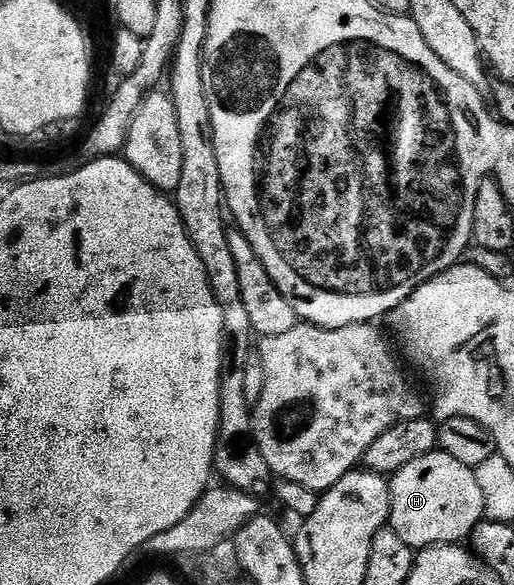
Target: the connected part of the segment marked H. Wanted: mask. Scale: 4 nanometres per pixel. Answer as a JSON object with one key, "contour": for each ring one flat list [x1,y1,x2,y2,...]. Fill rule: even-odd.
{"contour":[[440,450,435,452,428,452,419,458,415,458,411,462,407,462,407,466,395,473,392,477,389,486,389,497,391,498,391,506,389,507,389,523,388,527,395,530,395,534,399,534,399,538,403,538,403,542,407,542,407,546,414,550,423,548,433,548,437,544,461,544,468,541,472,537,473,532,477,529,478,524,485,519,485,507,483,506,483,490,479,490,479,482,477,481,477,474,474,469,463,466,463,462,457,461,456,458,451,458,451,454,442,452]]}

